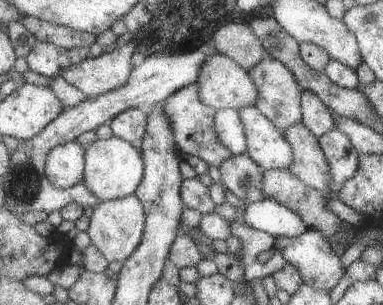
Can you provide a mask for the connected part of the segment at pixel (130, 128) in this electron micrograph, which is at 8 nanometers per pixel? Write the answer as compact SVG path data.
M131 108L120 113L109 123L113 134L129 143L140 143L146 136L149 125L147 109Z

